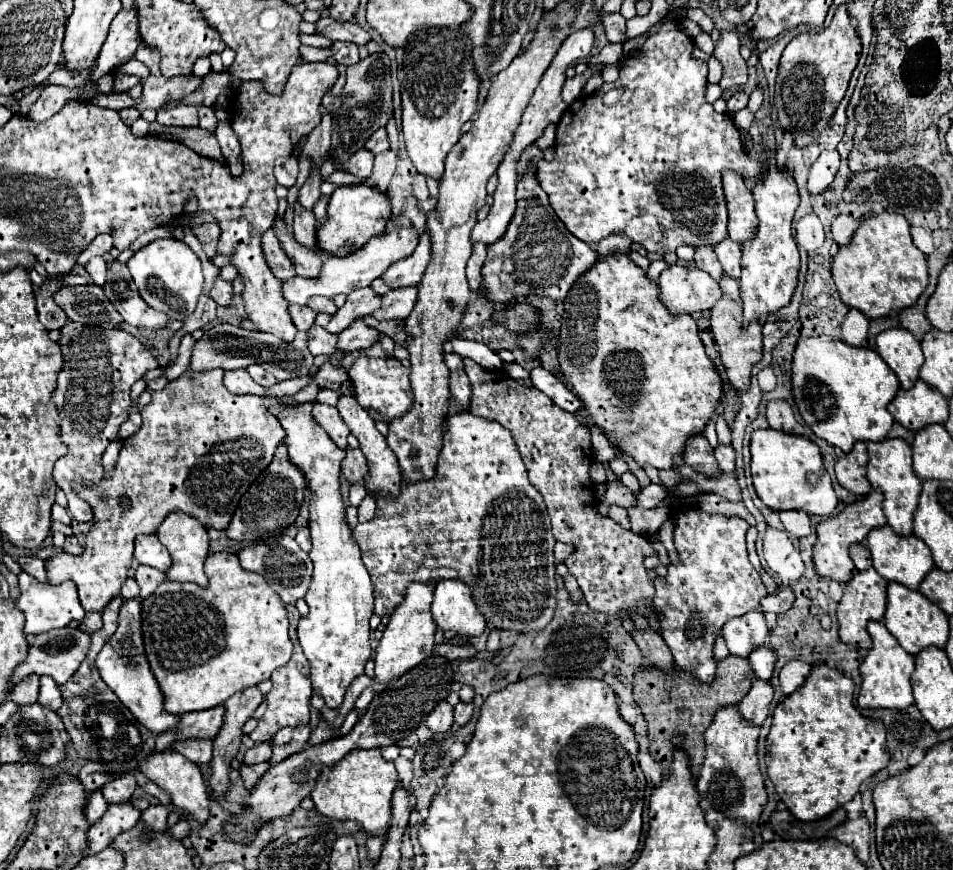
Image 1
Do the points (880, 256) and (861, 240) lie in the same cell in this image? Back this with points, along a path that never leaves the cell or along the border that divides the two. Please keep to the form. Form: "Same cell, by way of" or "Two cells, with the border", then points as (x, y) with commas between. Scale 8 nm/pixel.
Same cell, by way of (881, 254), (866, 233)

